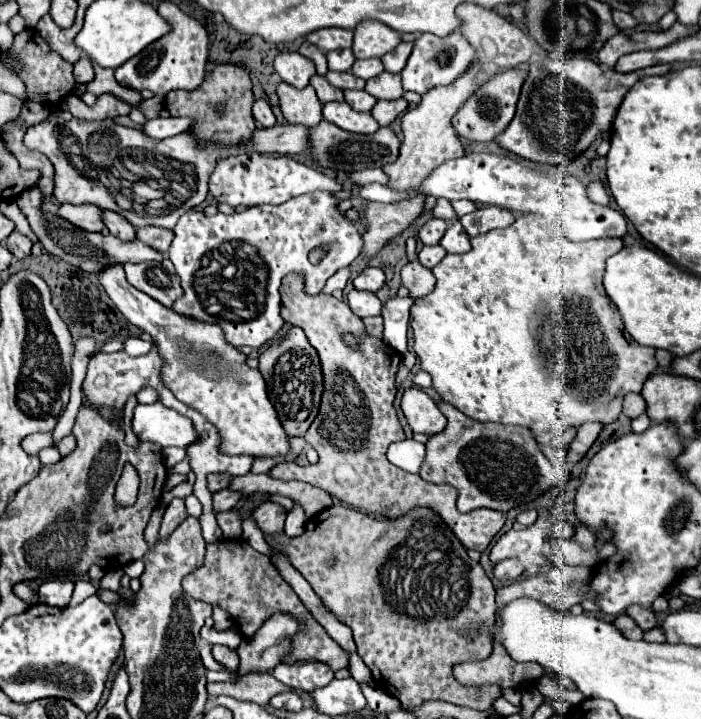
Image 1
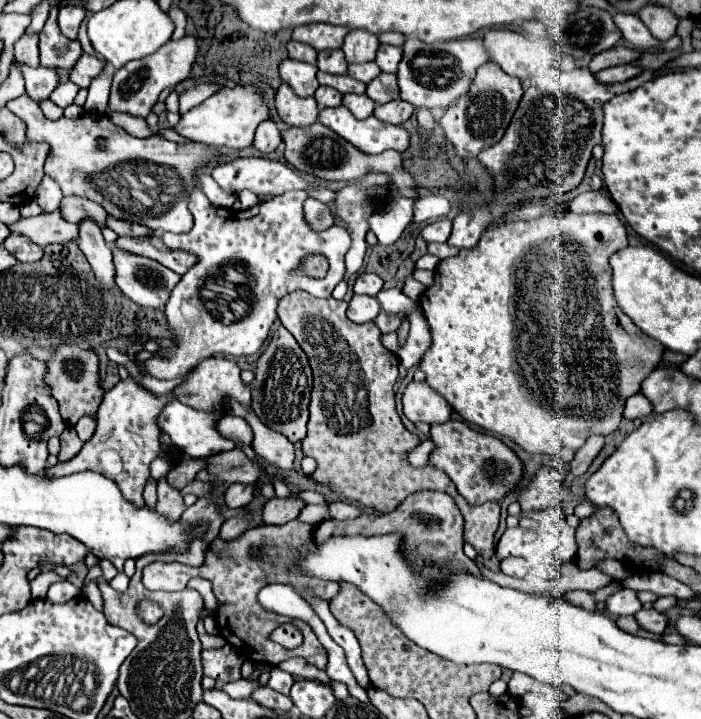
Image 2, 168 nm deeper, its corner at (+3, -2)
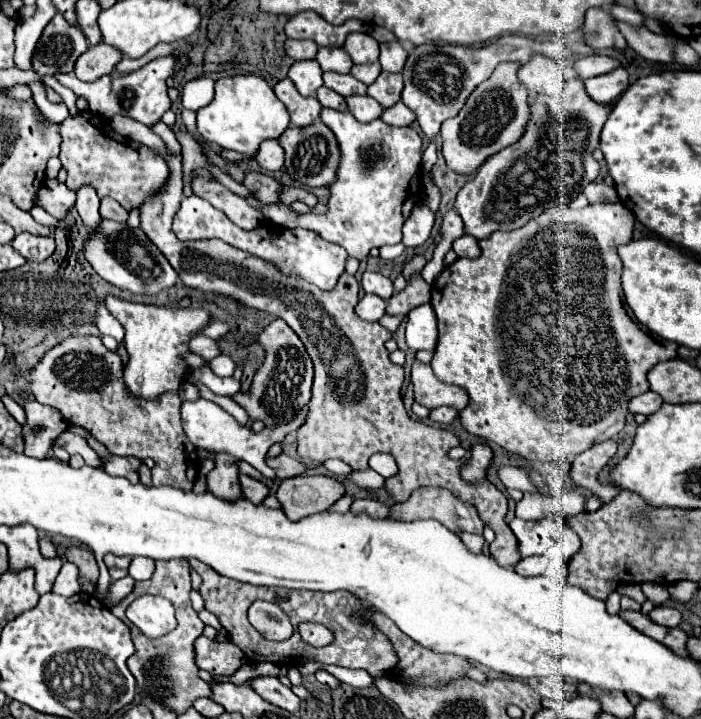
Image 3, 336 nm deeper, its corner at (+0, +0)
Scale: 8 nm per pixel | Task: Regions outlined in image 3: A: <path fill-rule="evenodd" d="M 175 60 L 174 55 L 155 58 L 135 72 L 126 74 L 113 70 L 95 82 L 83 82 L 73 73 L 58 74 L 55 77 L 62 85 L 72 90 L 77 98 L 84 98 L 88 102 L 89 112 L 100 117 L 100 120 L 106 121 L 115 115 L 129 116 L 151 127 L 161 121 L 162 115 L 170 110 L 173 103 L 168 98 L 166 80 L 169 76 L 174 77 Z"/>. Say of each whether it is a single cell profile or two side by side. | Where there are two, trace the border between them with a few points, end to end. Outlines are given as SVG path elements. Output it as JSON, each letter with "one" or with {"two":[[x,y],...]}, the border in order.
{"A":"one"}

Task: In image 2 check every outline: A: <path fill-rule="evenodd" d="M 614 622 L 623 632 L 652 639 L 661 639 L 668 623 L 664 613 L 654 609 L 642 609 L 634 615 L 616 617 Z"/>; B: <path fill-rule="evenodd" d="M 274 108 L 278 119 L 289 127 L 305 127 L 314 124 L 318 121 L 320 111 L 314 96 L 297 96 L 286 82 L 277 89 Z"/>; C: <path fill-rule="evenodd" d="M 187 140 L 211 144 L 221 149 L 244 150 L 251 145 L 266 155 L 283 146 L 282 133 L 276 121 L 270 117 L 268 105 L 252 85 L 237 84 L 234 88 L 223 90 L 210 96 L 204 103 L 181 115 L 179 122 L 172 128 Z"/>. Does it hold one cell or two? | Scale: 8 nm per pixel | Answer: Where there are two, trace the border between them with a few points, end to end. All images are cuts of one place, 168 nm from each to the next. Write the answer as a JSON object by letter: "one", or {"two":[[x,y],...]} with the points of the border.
{"A":{"two":[[634,615],[634,620],[641,627],[648,632],[661,635]]},"B":"one","C":{"two":[[270,118],[264,119],[256,127],[252,145]]}}

